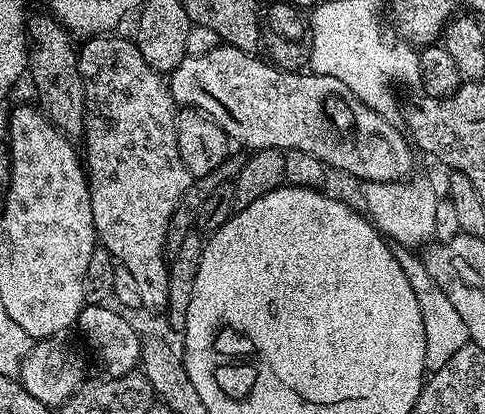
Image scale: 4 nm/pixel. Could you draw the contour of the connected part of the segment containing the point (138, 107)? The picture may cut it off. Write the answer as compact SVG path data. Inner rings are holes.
M94 35L81 42L78 49L78 70L84 79L86 88L86 153L84 149L84 165L88 170L88 180L90 182L90 202L92 203L92 215L94 216L94 231L101 248L114 256L115 262L120 263L121 268L130 272L130 277L134 280L134 285L138 288L138 297L143 306L147 309L162 311L167 308L168 281L170 279L170 266L168 264L168 238L170 235L170 220L174 218L174 211L178 207L179 199L192 184L192 178L184 159L180 159L180 147L178 146L178 110L179 106L170 93L169 84L164 80L163 74L156 70L140 55L137 44L126 37L114 37L118 35Z

